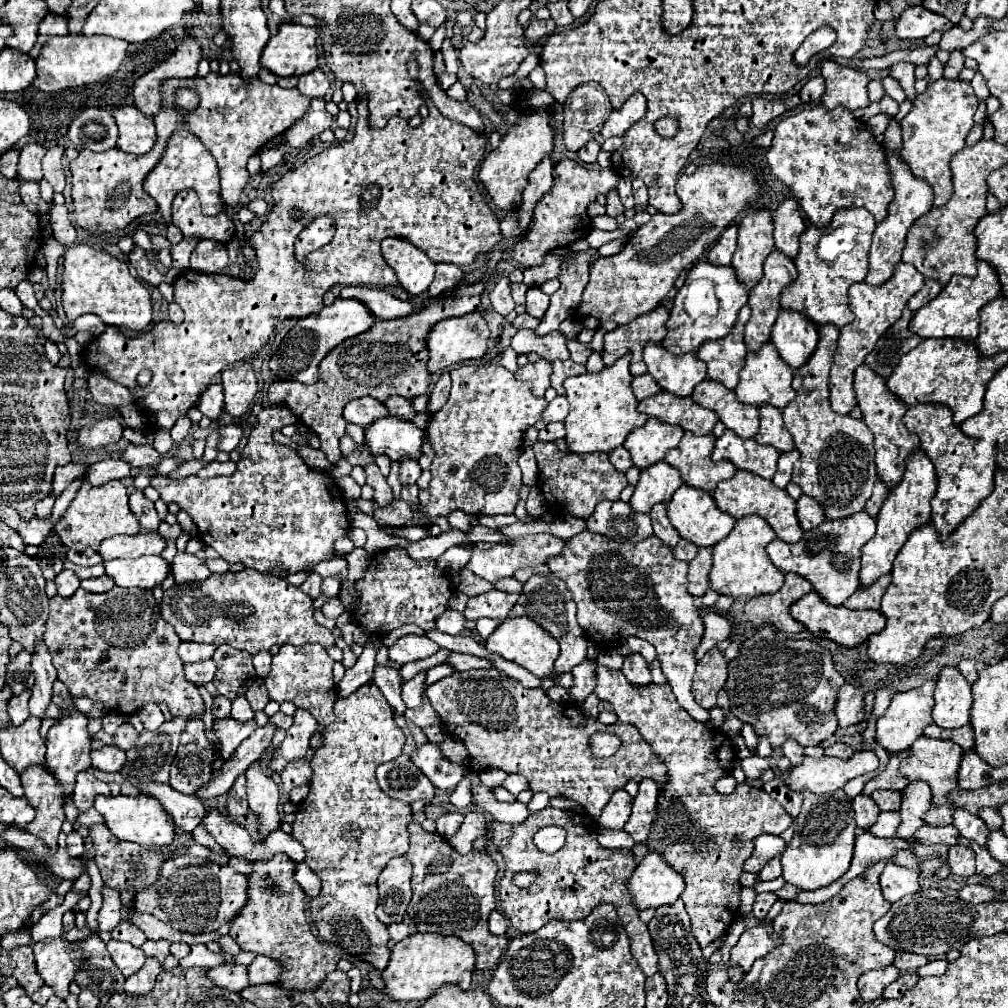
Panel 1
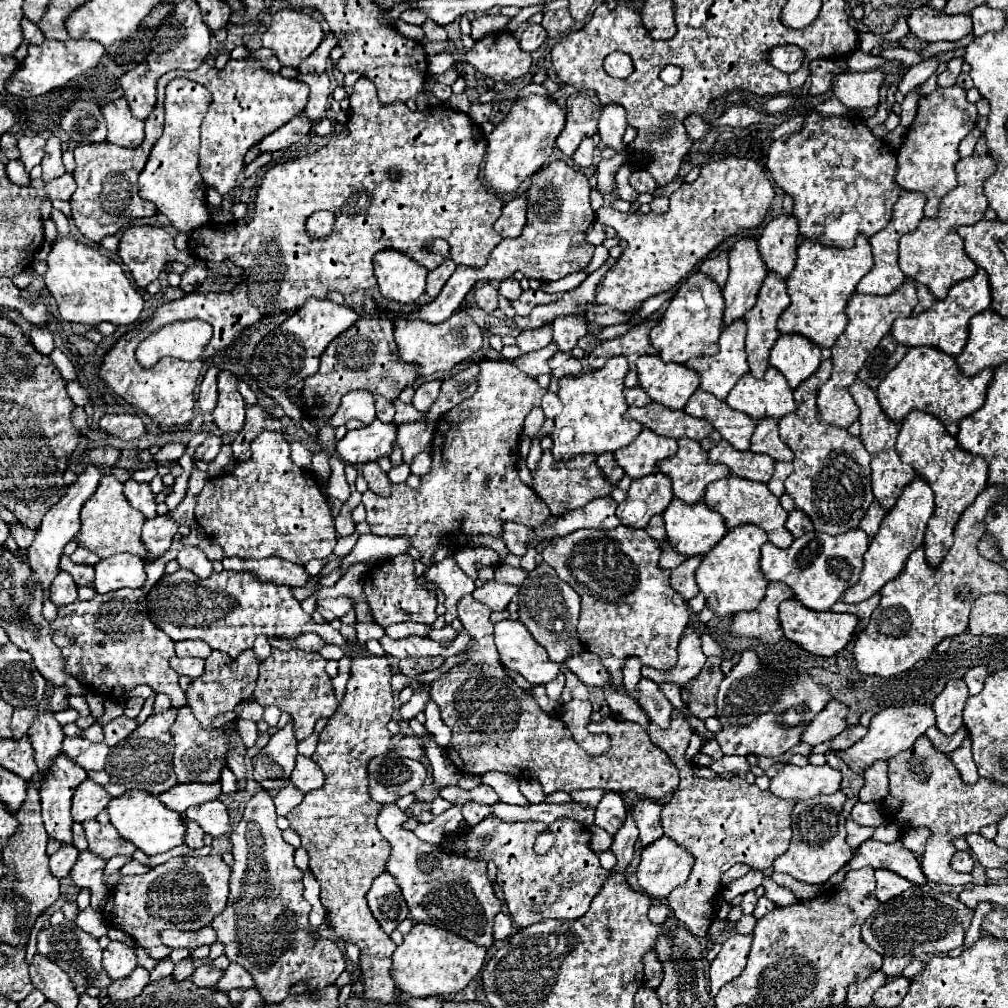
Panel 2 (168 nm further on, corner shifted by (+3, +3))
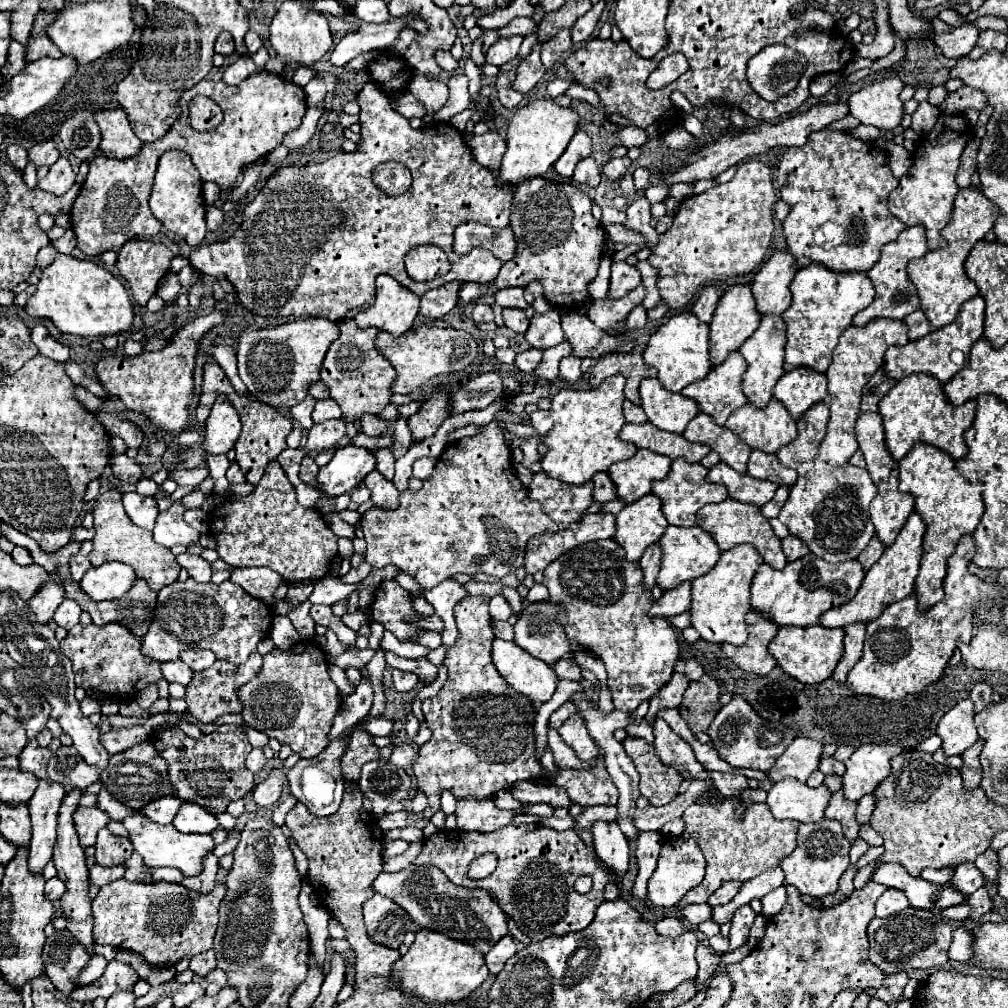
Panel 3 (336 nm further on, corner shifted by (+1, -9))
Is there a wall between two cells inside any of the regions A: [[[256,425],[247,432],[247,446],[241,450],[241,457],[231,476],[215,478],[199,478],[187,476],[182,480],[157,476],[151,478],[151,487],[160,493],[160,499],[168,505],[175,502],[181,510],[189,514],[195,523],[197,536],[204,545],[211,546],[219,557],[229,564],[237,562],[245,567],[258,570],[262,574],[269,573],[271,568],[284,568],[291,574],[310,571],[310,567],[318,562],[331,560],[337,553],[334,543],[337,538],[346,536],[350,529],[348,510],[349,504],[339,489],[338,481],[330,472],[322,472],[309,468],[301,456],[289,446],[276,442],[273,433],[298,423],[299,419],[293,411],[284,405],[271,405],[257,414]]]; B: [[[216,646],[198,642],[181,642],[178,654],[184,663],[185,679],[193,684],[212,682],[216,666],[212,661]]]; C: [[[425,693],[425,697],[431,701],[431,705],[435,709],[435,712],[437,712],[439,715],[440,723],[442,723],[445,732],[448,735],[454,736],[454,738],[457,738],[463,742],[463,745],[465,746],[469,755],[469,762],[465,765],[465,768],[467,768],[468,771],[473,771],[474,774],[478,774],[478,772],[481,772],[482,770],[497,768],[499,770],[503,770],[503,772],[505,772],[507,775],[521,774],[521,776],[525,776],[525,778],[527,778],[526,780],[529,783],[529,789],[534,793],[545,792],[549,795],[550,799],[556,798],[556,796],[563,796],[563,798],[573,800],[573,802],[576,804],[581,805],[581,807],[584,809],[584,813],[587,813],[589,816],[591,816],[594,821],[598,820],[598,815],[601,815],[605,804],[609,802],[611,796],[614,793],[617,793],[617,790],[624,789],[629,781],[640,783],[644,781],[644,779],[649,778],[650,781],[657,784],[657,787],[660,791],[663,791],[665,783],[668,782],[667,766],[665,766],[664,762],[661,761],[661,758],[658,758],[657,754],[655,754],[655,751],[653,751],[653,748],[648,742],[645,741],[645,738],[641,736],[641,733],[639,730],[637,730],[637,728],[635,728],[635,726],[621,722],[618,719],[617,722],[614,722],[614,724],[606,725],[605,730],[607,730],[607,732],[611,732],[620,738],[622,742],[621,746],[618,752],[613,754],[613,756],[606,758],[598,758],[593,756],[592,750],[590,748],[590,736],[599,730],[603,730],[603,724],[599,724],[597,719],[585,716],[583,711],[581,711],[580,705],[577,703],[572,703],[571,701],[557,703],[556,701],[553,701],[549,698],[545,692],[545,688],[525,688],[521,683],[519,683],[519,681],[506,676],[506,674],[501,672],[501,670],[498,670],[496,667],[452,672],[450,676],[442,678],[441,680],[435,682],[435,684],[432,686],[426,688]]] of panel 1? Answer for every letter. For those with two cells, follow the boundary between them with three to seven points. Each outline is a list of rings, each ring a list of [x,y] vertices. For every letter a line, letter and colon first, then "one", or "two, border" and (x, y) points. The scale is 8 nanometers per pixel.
A: one
B: two, border (211, 659), (197, 661), (184, 663)
C: one

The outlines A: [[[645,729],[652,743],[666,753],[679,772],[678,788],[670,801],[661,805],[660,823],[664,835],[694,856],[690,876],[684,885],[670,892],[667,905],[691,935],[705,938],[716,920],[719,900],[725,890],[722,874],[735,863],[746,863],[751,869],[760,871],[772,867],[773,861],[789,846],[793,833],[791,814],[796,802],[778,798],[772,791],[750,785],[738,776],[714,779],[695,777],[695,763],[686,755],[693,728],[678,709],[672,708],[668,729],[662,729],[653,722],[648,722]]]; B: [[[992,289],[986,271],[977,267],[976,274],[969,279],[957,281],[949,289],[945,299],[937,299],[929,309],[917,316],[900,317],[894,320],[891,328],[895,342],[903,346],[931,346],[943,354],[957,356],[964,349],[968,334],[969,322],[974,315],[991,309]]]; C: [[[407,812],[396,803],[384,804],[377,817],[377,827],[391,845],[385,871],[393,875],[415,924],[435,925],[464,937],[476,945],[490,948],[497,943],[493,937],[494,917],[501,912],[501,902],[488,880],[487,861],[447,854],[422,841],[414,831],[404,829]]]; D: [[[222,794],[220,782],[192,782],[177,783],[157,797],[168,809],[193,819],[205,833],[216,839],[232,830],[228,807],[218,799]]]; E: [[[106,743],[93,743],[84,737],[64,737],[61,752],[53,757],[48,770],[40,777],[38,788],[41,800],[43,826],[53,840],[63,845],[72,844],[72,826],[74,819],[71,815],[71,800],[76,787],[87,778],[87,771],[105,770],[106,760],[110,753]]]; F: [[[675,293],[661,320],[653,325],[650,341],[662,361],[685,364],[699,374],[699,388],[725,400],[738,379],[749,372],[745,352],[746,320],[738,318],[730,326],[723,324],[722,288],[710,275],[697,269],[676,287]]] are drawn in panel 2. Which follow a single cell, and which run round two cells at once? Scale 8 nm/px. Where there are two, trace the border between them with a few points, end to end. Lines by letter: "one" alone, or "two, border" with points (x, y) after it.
A: one
B: one
C: one
D: two, border (217, 799), (189, 806), (183, 813)
E: two, border (61, 752), (72, 758), (86, 771)
F: two, border (725, 326), (717, 339), (717, 349), (712, 354), (691, 357), (684, 363)

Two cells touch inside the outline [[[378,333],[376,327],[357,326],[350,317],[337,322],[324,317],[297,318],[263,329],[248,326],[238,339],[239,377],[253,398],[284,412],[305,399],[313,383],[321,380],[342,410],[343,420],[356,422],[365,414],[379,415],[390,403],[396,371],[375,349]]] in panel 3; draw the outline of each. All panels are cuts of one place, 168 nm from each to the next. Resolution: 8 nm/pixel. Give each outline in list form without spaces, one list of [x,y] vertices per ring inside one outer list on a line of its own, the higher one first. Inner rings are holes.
[[[324,317],[291,319],[263,329],[248,326],[238,339],[239,377],[253,398],[286,412],[305,399],[313,383],[320,380],[323,359],[339,335],[337,322]]]
[[[345,317],[337,321],[340,335],[331,343],[323,359],[320,380],[329,388],[329,397],[338,403],[343,420],[356,422],[362,415],[379,415],[390,403],[392,382],[396,376],[394,367],[376,351],[374,342],[379,329],[361,328],[354,319]]]

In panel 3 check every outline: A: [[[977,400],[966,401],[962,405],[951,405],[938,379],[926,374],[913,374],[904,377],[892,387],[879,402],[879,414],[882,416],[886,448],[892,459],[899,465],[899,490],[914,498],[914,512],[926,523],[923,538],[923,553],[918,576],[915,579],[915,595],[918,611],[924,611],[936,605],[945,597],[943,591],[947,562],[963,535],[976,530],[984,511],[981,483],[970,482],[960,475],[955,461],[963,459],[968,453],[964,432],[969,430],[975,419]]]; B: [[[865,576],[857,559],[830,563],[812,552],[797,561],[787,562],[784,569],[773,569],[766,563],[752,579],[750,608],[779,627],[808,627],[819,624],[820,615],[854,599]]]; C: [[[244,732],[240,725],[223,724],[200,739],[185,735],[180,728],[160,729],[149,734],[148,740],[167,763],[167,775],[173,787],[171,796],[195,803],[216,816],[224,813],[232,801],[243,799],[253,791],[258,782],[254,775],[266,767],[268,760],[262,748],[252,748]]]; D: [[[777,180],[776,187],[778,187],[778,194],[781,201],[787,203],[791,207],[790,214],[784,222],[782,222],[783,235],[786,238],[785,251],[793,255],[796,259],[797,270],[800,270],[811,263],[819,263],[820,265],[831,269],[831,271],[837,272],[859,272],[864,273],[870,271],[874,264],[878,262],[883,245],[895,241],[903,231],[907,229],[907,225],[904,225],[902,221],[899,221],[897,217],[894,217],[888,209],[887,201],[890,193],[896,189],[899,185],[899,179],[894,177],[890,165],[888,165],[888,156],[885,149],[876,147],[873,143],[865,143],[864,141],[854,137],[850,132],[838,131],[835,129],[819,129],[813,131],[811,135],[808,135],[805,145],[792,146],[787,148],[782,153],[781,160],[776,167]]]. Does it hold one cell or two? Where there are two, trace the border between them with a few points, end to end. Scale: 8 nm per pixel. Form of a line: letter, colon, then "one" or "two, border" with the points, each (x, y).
A: two, border (955, 460), (940, 448), (931, 444), (917, 443), (898, 462)
B: one
C: two, border (253, 748), (245, 757), (244, 764), (254, 774)
D: one

